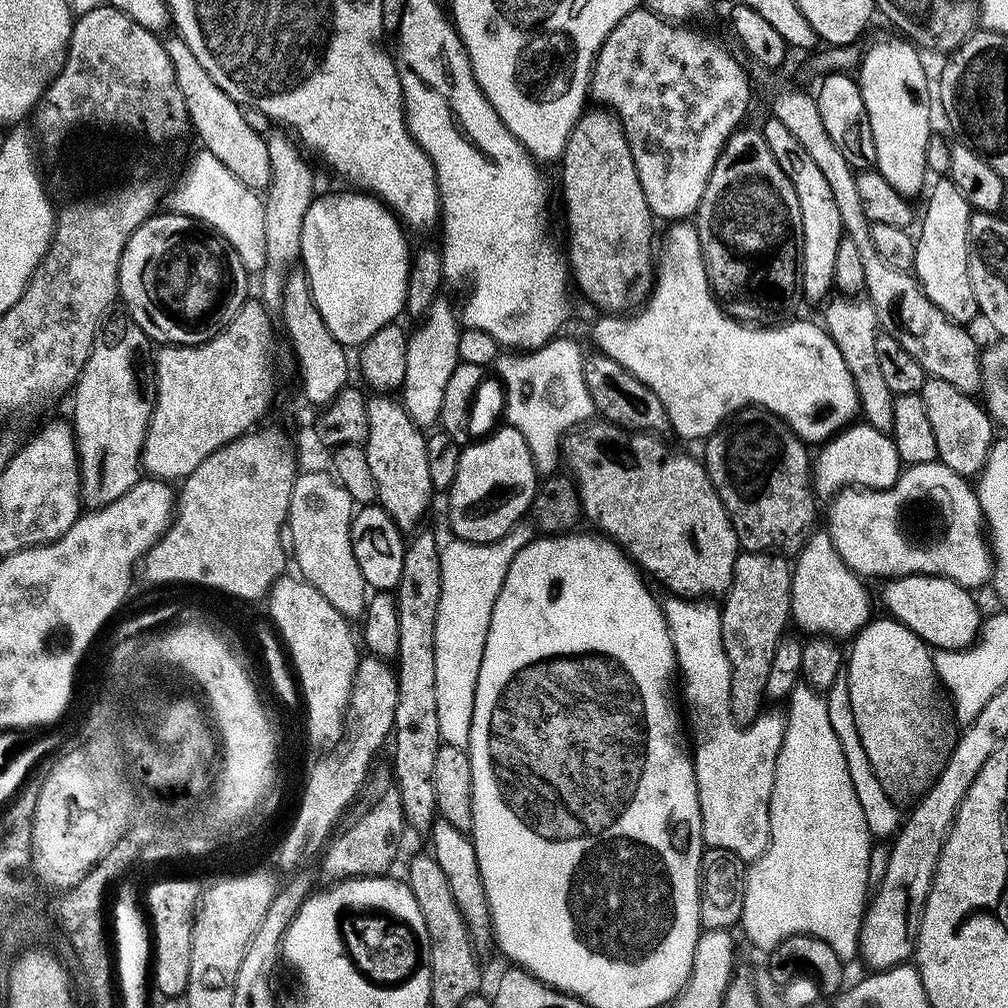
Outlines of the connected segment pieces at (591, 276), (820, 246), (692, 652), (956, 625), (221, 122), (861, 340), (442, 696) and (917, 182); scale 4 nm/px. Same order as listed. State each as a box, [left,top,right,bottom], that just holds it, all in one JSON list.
[[559,106,654,314],[766,118,845,301],[662,598,784,862],[884,576,982,651],[164,38,272,190],[822,294,894,433],[434,520,535,749],[858,38,934,198]]

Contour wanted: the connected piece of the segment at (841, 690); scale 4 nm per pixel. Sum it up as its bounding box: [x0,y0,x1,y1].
[826,679,902,838]

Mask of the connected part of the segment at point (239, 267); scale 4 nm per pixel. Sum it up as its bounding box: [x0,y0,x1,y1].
[118,210,250,346]

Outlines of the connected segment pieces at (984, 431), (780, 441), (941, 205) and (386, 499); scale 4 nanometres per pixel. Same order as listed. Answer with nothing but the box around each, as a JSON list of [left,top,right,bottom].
[[919,379,994,477],[702,406,818,554],[914,178,978,325],[362,394,434,534]]

